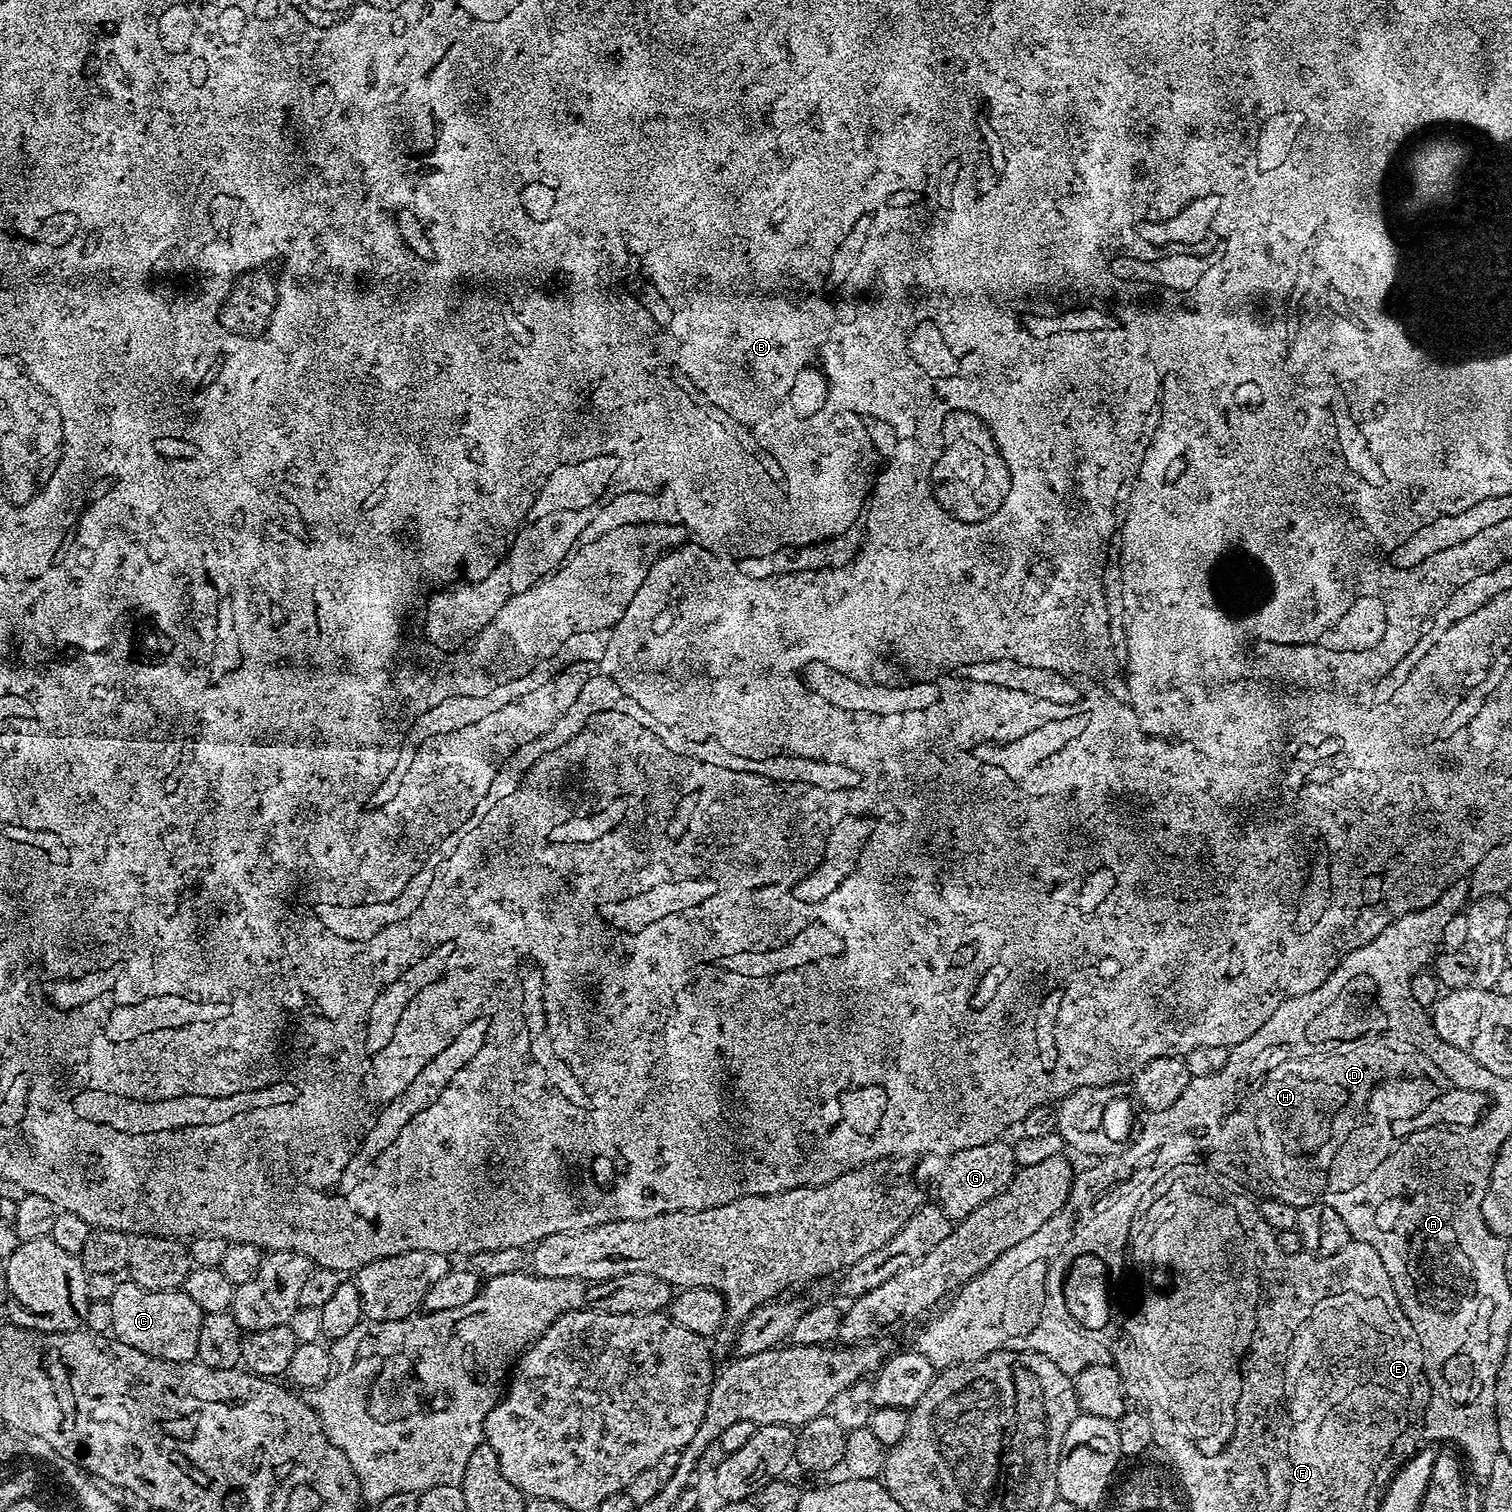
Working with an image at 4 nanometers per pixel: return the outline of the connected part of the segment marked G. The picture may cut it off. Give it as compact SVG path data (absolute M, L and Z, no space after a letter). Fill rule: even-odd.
M997 1138L990 1142L982 1142L982 1146L970 1146L970 1150L958 1150L943 1161L944 1169L940 1172L940 1181L936 1184L935 1199L940 1209L953 1222L964 1220L982 1202L990 1202L994 1194L1005 1188L1016 1173L1013 1145L1007 1139Z

